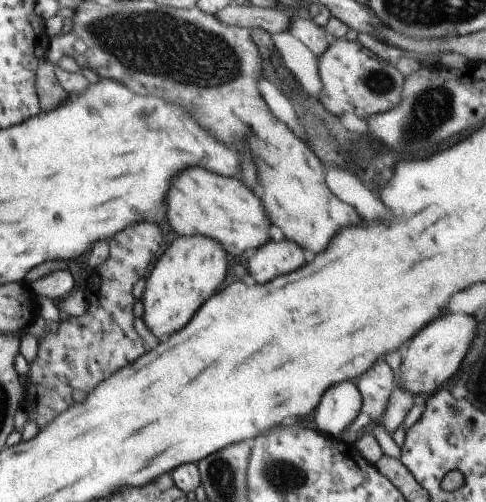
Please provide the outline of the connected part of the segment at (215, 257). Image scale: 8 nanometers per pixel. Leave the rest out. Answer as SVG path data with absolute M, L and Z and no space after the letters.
M178 237L156 261L143 292L143 320L154 337L180 331L200 309L200 305L218 289L228 271L226 251L214 239L182 239Z

